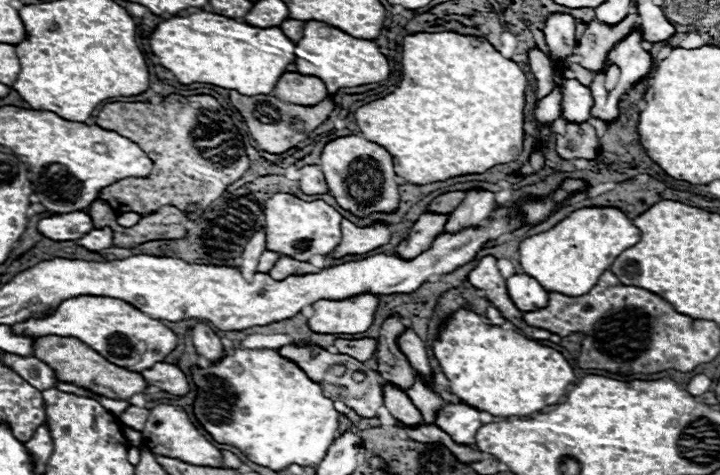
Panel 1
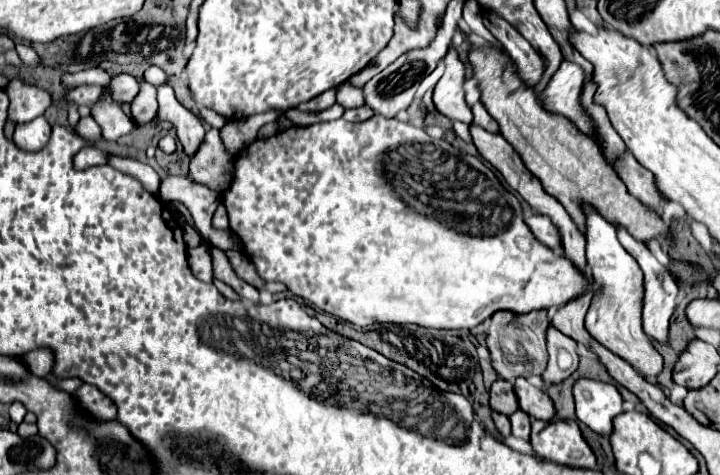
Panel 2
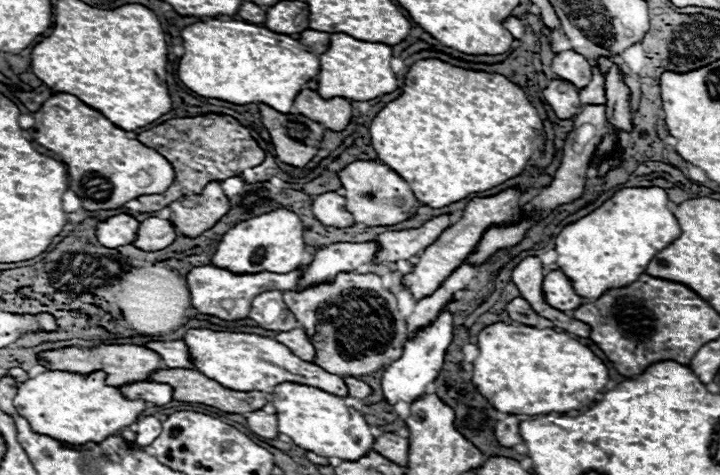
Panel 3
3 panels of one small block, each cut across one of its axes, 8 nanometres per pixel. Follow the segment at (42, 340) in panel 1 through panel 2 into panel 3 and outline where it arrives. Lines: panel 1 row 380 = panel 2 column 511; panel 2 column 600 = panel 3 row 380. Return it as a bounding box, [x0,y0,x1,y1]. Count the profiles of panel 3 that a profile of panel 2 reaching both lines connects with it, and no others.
[150,368,268,414]

